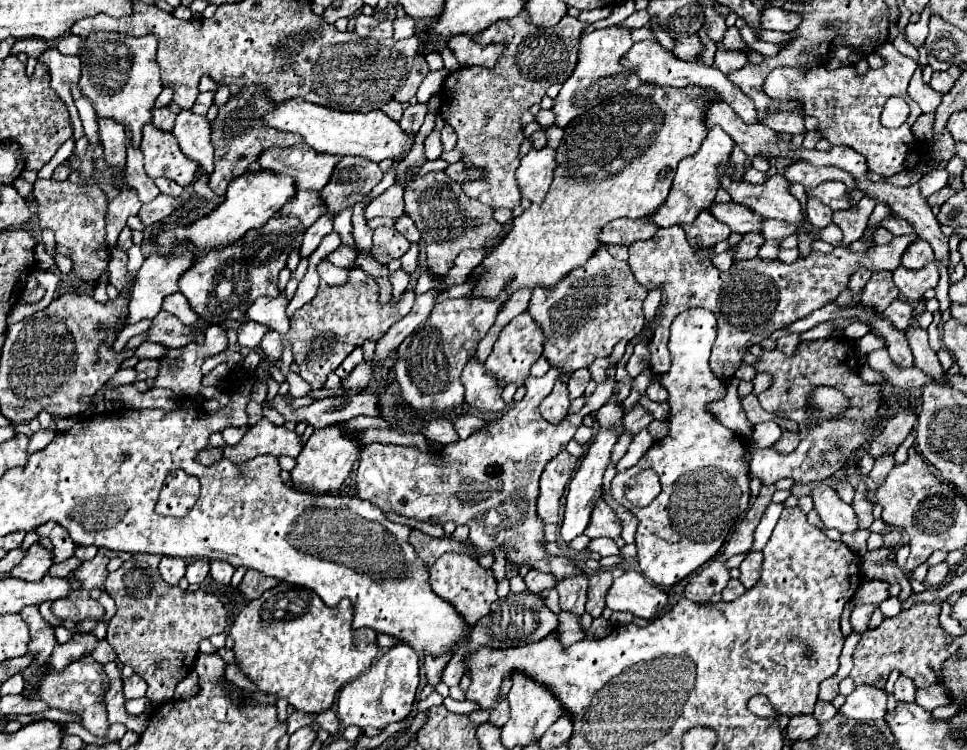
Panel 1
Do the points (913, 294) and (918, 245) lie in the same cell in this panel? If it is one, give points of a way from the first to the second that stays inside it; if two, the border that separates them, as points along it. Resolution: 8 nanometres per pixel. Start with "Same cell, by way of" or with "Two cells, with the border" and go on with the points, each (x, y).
Two cells, with the border (901, 265), (905, 268), (920, 270), (921, 268), (924, 268), (927, 264), (933, 263)

